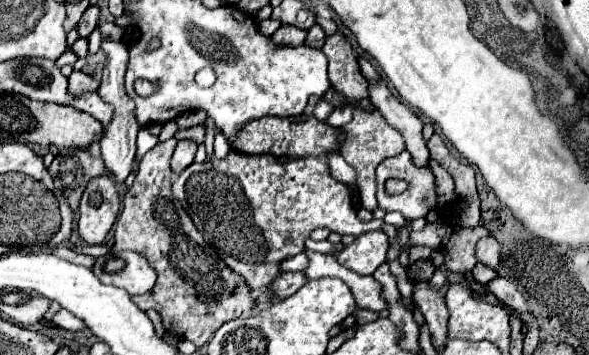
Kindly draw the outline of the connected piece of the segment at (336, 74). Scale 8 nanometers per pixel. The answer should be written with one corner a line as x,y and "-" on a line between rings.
335,33
325,39
321,49
329,59
329,81
331,87
343,93
347,99
363,99
367,97
367,79
361,75
357,57
353,55
351,43

